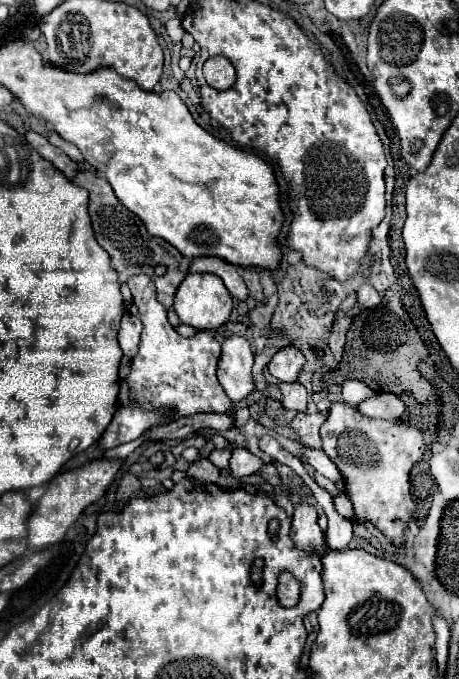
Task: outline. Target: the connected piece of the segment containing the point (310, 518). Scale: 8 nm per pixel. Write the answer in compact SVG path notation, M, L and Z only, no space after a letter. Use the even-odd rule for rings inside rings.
M298 502L292 514L292 540L298 548L306 548L318 552L320 556L326 554L324 550L324 532L316 522L316 508L308 502Z

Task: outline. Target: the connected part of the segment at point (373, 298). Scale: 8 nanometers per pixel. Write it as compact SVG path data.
M362 284L358 290L358 304L364 308L374 308L380 304L380 294L374 290L374 286L370 284Z

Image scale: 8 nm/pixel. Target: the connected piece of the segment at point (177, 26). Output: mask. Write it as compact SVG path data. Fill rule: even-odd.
M178 18L168 20L168 22L166 22L166 32L168 32L168 36L170 36L170 40L172 40L172 42L178 42L178 40L182 38L182 34L184 34L182 22L180 22Z

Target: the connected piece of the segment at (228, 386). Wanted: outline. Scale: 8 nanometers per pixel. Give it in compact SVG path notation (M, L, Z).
M228 336L224 340L218 362L218 380L232 402L240 402L256 390L252 380L252 362L254 354L246 338Z

